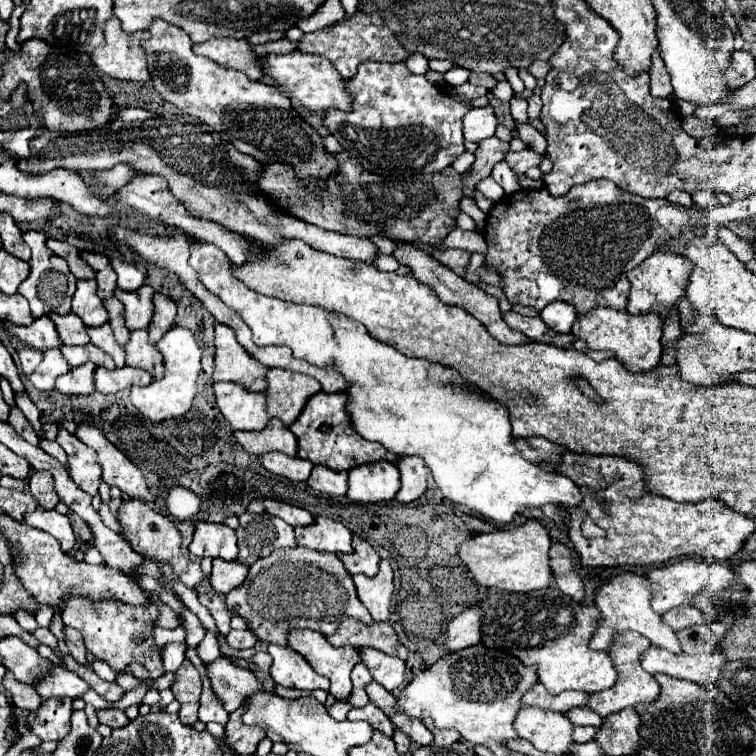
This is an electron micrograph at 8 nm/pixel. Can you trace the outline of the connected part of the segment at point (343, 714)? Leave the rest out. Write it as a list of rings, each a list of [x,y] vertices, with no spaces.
[[[336,701],[328,710],[328,713],[336,721],[344,721],[352,708],[352,705],[347,701]]]

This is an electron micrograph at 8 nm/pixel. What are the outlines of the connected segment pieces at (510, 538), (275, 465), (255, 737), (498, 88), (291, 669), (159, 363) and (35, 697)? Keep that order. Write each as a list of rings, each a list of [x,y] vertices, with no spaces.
[[[531,519],[525,525],[509,531],[481,533],[471,537],[469,541],[463,541],[459,545],[459,557],[479,585],[495,587],[509,593],[529,593],[537,589],[547,589],[553,579],[549,567],[549,549],[551,537],[547,529],[539,521]]]
[[[265,453],[259,457],[261,465],[279,477],[285,477],[289,481],[307,481],[313,469],[313,463],[299,457],[289,457],[285,453]]]
[[[241,705],[237,711],[233,711],[229,715],[229,721],[225,725],[225,737],[227,737],[227,743],[231,745],[231,749],[237,753],[237,755],[247,755],[247,753],[255,753],[259,741],[265,737],[263,729],[261,727],[251,727],[251,725],[245,725],[241,721],[241,715],[247,711],[245,705]]]
[[[498,81],[491,93],[501,101],[509,102],[513,96],[513,90],[508,81]]]
[[[269,645],[269,655],[273,657],[269,673],[275,683],[293,689],[305,689],[305,691],[329,689],[329,681],[323,675],[315,673],[313,667],[291,647]]]
[[[131,331],[131,339],[125,345],[127,351],[127,365],[131,367],[139,367],[149,371],[155,379],[163,377],[165,369],[163,369],[163,357],[157,351],[157,347],[153,347],[147,339],[147,331]]]
[[[7,671],[3,677],[3,687],[11,693],[11,699],[15,703],[15,707],[19,709],[27,709],[27,711],[35,711],[41,705],[41,695],[35,691],[33,685],[23,685],[19,681],[15,681],[13,673]]]

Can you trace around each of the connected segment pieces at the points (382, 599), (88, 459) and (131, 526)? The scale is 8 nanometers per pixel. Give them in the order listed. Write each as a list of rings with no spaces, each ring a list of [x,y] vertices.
[[[381,561],[375,577],[355,575],[353,577],[361,603],[369,609],[373,621],[389,621],[389,607],[393,599],[393,569],[389,561]]]
[[[59,427],[57,443],[65,449],[69,465],[71,465],[71,479],[89,495],[97,493],[97,487],[101,483],[101,469],[95,457],[95,451],[87,445],[83,445],[75,435],[67,433],[67,429]]]
[[[131,499],[131,501],[127,501],[127,503],[119,509],[119,521],[121,521],[121,527],[123,527],[125,539],[129,541],[129,545],[131,545],[137,553],[145,553],[145,555],[151,557],[151,559],[171,563],[171,565],[173,565],[173,571],[179,575],[179,579],[181,579],[187,587],[191,587],[191,589],[195,589],[195,587],[203,581],[205,575],[203,575],[203,571],[201,571],[201,565],[199,565],[197,561],[191,561],[191,557],[187,557],[187,555],[181,553],[181,541],[183,541],[183,539],[181,539],[179,529],[175,527],[175,523],[173,523],[169,517],[153,511],[153,509],[151,509],[147,503],[143,503],[143,501]]]

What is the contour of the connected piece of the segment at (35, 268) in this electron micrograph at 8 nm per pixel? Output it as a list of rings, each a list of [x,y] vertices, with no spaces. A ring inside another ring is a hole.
[[[27,231],[23,233],[23,241],[29,245],[29,249],[33,251],[31,255],[31,273],[29,277],[19,285],[19,293],[29,301],[31,305],[31,313],[33,317],[41,317],[41,315],[47,315],[47,313],[59,313],[59,315],[67,315],[71,311],[71,297],[75,293],[75,283],[77,279],[71,275],[67,263],[51,253],[51,249],[47,249],[45,245],[45,235],[43,233],[37,233],[37,231]]]

